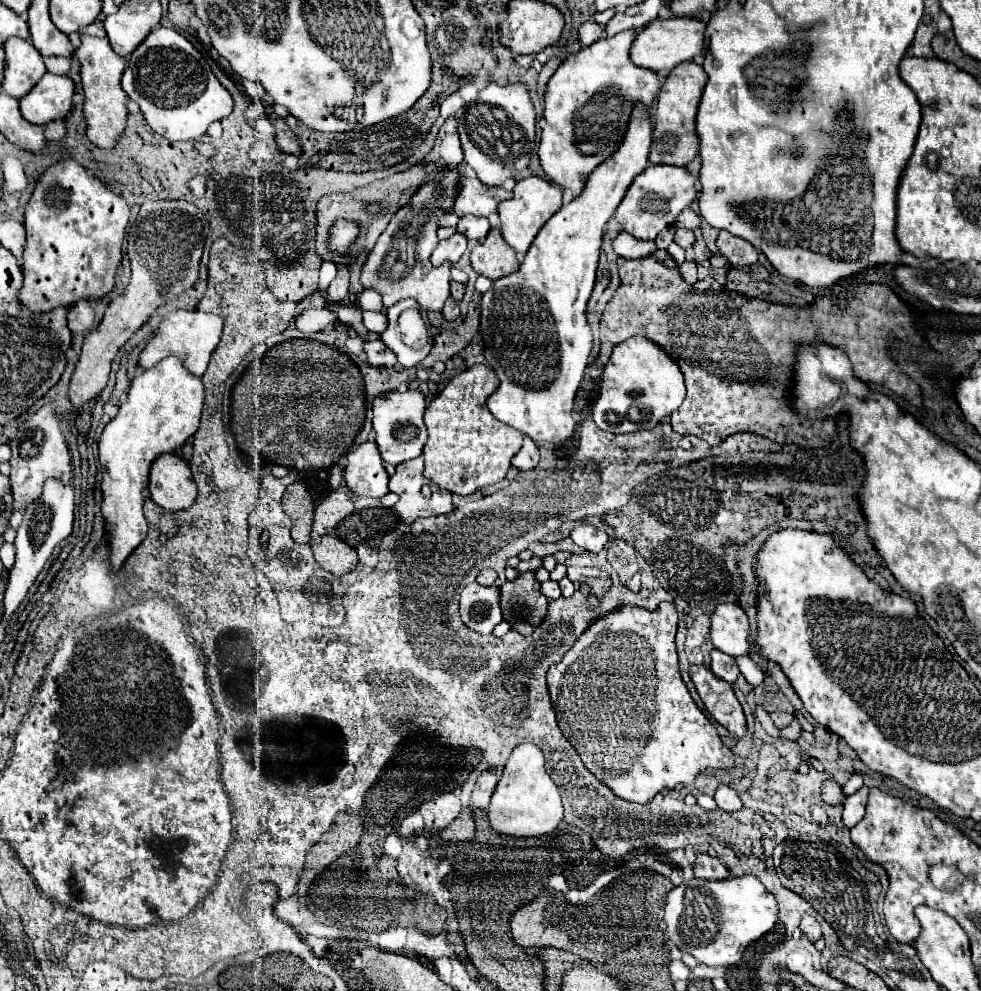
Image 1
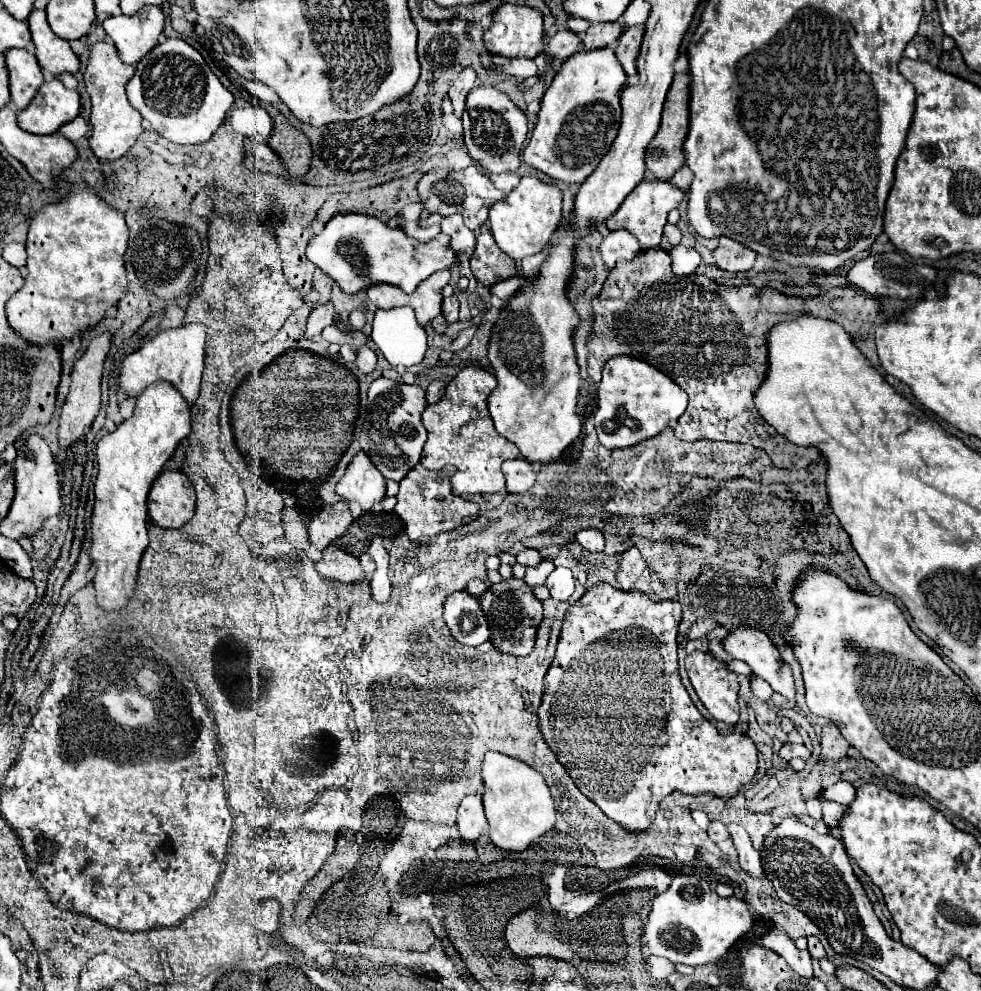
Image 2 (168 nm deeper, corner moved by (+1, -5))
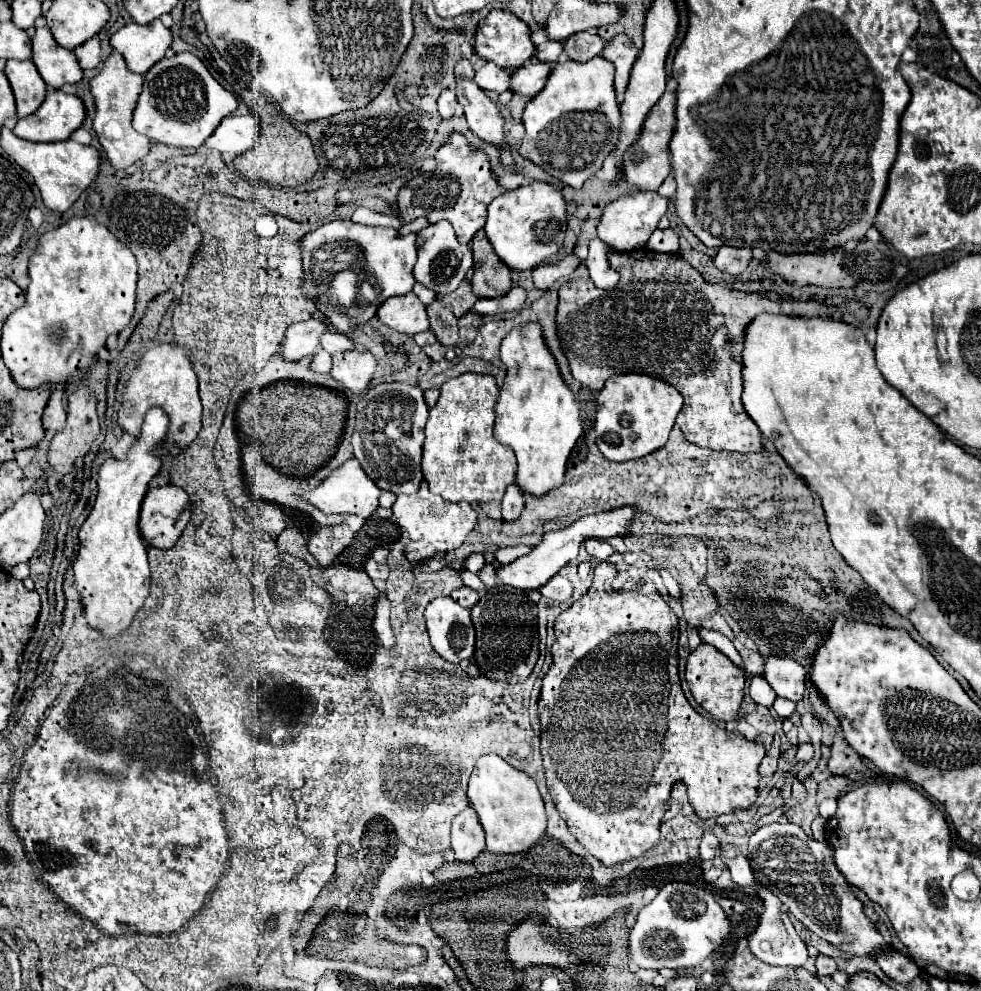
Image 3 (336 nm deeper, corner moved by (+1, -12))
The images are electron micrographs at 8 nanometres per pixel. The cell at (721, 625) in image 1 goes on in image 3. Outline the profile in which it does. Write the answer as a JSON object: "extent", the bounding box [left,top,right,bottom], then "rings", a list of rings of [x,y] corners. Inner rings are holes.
{"extent":[763,657,805,701],"rings":[[[767,657],[763,677],[783,699],[801,701],[805,693],[805,675],[803,667],[789,657]]]}

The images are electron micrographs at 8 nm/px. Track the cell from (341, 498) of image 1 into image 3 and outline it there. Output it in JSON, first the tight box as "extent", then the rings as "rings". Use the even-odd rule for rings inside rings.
{"extent":[307,525,353,567],"rings":[[[335,525],[335,527],[319,527],[309,536],[307,549],[321,567],[331,565],[353,541],[353,531],[347,525]]]}

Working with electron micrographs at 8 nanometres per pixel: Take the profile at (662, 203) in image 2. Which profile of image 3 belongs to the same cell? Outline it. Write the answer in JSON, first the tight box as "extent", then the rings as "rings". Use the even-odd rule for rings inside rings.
{"extent":[597,191,669,251],"rings":[[[635,191],[635,193],[623,195],[621,199],[609,203],[603,209],[601,221],[597,225],[597,237],[617,251],[633,251],[637,247],[643,247],[649,241],[651,233],[657,229],[659,219],[667,213],[667,205],[669,201],[659,193]]]}

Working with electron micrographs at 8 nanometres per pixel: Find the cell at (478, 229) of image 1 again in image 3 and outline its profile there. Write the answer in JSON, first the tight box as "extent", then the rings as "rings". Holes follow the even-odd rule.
{"extent":[413,221,473,295],"rings":[[[449,221],[427,225],[417,233],[417,263],[413,267],[413,275],[417,283],[435,291],[435,295],[449,295],[461,285],[461,281],[467,277],[467,271],[471,269],[473,269],[471,247],[461,245],[457,241],[453,225]]]}

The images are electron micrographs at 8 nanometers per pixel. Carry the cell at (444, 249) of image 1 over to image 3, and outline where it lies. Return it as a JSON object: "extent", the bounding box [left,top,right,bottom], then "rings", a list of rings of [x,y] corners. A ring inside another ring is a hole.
{"extent":[299,219,417,337],"rings":[[[337,219],[307,233],[299,241],[303,261],[303,295],[307,295],[315,307],[327,317],[327,321],[341,335],[349,337],[349,331],[357,325],[371,321],[381,303],[393,295],[403,295],[413,289],[413,263],[417,259],[415,235],[397,235],[391,227],[369,227],[353,223],[351,219]]]}

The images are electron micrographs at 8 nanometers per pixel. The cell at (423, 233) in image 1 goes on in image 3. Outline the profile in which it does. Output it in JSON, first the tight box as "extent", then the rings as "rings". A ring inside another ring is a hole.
{"extent":[377,293,429,335],"rings":[[[415,293],[387,299],[379,307],[377,317],[387,327],[391,327],[399,333],[405,333],[405,335],[415,335],[419,331],[429,329],[429,317],[427,317],[425,305],[415,297]]]}

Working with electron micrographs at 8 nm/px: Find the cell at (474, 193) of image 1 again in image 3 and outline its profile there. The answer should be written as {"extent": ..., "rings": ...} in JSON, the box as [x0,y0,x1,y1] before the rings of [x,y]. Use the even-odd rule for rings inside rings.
{"extent":[397,133,503,243],"rings":[[[453,133],[435,153],[437,167],[431,173],[413,177],[397,193],[397,209],[403,223],[411,223],[417,217],[427,217],[429,223],[447,219],[461,243],[471,243],[473,235],[483,229],[487,219],[487,205],[503,193],[499,187],[489,159],[481,149],[473,149],[461,133]]]}

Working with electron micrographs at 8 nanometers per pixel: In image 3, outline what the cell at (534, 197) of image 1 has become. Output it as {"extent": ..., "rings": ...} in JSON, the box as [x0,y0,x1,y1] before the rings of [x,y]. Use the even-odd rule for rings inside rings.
{"extent":[485,181,567,271],"rings":[[[533,181],[513,191],[505,191],[489,203],[485,233],[499,259],[511,271],[533,271],[561,249],[567,231],[565,211],[565,199],[557,187]]]}

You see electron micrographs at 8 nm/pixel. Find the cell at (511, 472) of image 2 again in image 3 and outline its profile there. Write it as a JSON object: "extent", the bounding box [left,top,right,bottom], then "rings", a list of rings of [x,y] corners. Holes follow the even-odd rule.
{"extent":[501,485,525,521],"rings":[[[509,485],[503,495],[503,501],[501,501],[503,521],[515,521],[521,515],[523,505],[525,505],[525,499],[523,499],[521,491],[517,491],[517,485]]]}

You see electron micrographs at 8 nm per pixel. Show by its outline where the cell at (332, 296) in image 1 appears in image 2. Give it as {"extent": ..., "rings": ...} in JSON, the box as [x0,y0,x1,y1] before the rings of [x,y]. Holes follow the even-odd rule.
{"extent":[305,302,335,338],"rings":[[[325,302],[317,308],[313,308],[313,312],[309,314],[309,320],[307,320],[307,328],[305,328],[305,336],[307,338],[313,338],[317,334],[321,334],[321,330],[329,324],[333,324],[333,314],[335,314],[335,308],[331,302]]]}

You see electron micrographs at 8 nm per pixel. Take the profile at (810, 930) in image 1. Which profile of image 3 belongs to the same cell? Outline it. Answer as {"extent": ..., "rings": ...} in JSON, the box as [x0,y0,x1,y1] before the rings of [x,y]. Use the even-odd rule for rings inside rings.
{"extent":[817,955,837,975],"rings":[[[819,955],[817,957],[817,975],[833,975],[837,971],[837,965],[831,957]]]}

